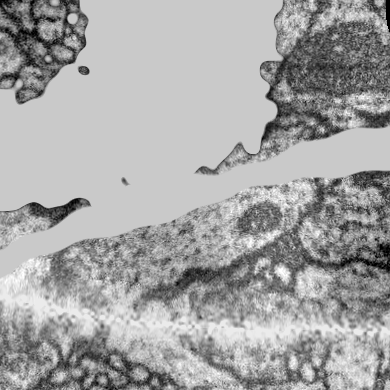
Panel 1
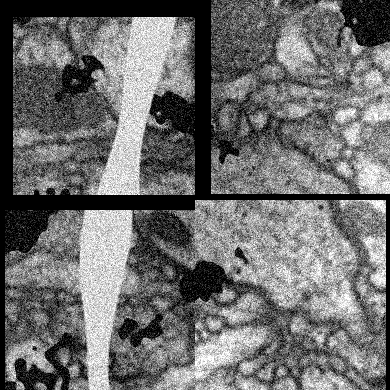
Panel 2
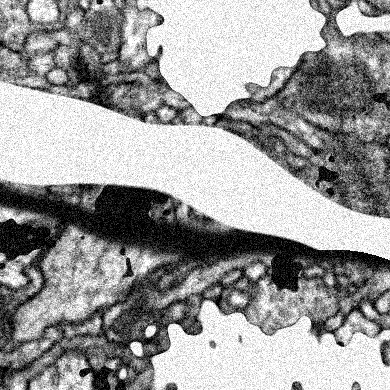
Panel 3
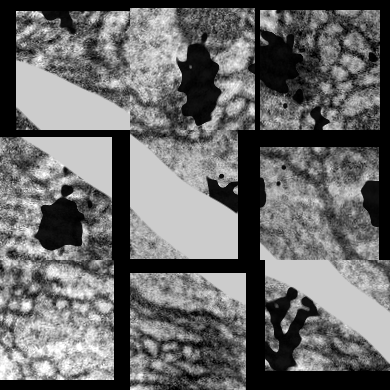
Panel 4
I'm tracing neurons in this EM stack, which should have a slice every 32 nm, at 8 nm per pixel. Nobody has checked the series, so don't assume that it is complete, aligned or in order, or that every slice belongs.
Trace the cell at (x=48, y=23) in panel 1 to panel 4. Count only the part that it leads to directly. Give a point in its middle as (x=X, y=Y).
(x=354, y=65)

